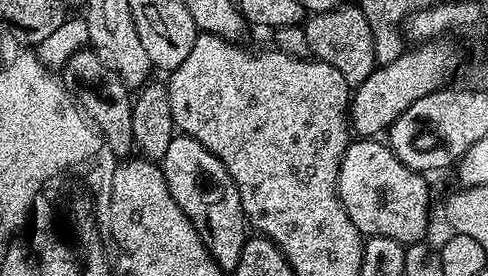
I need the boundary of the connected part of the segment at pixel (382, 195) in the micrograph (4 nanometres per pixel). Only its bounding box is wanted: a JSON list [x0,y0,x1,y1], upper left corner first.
[338,137,428,243]

